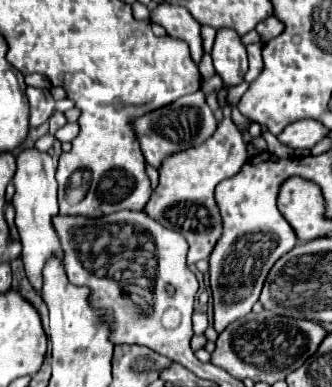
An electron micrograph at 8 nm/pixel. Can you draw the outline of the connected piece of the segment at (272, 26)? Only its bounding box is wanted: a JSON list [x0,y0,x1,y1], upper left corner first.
[257,16,283,43]

